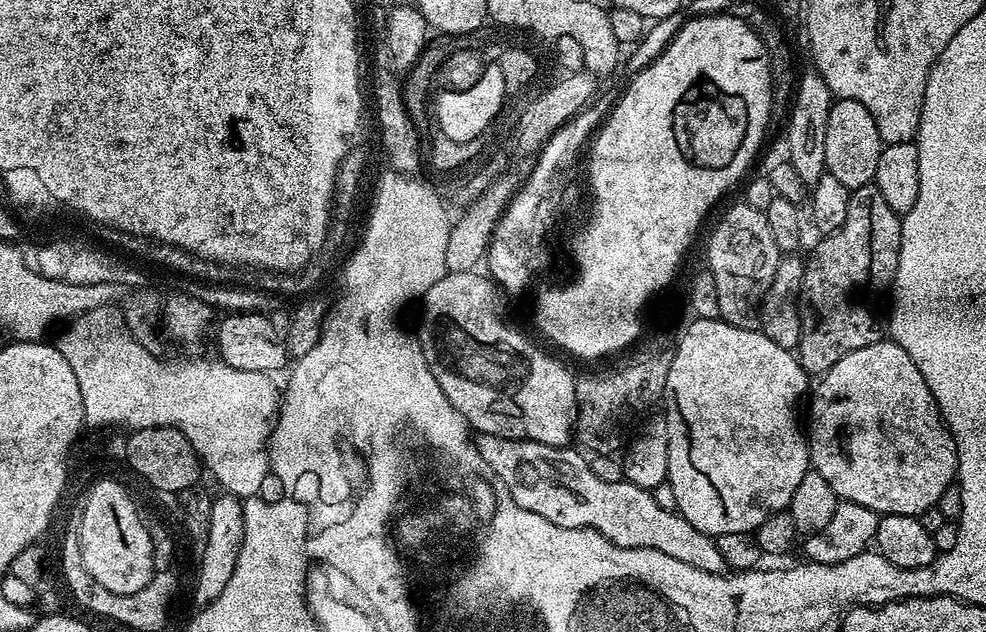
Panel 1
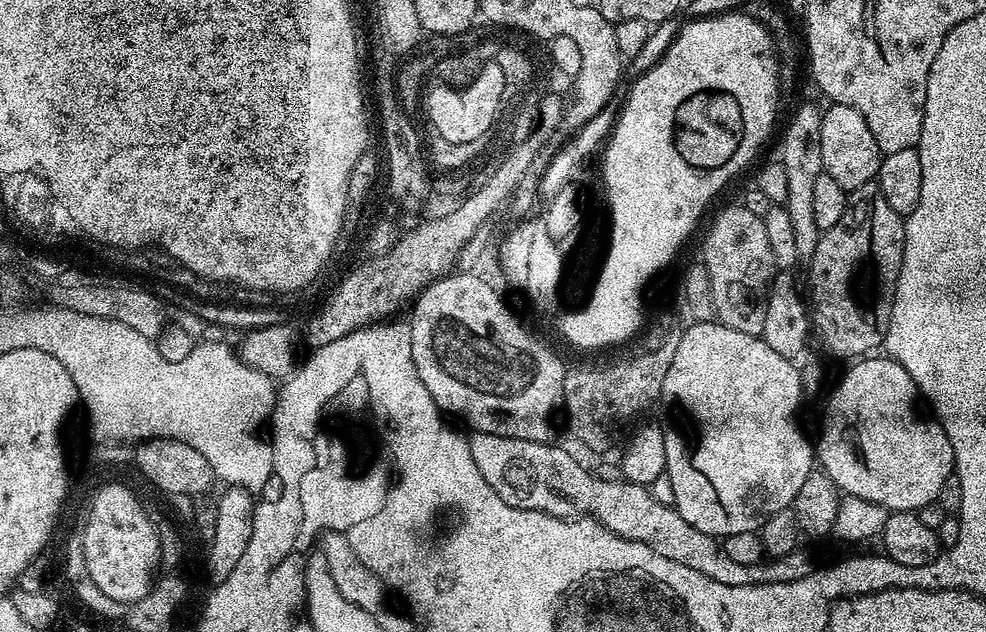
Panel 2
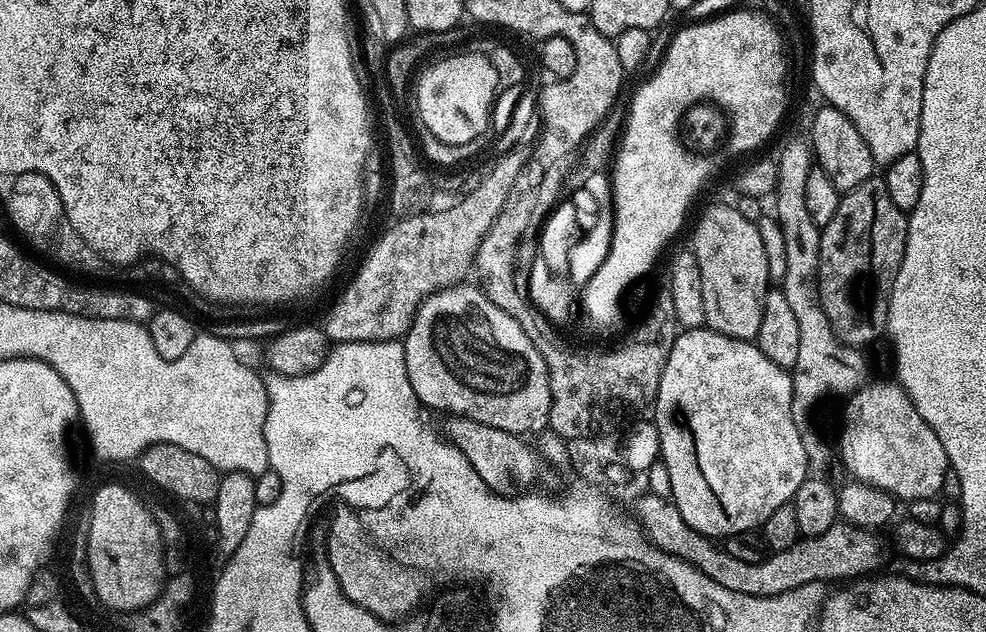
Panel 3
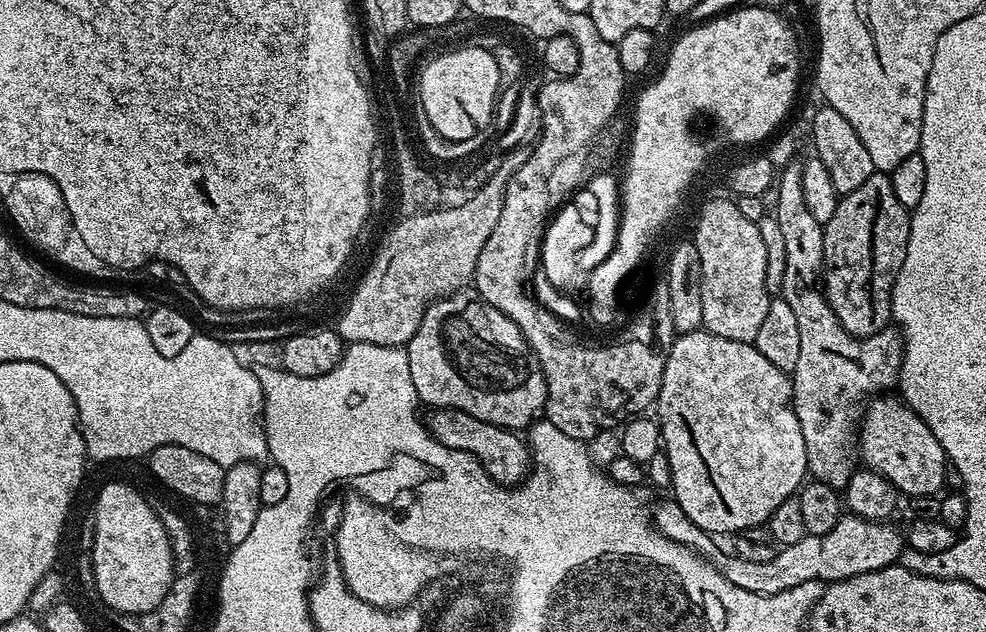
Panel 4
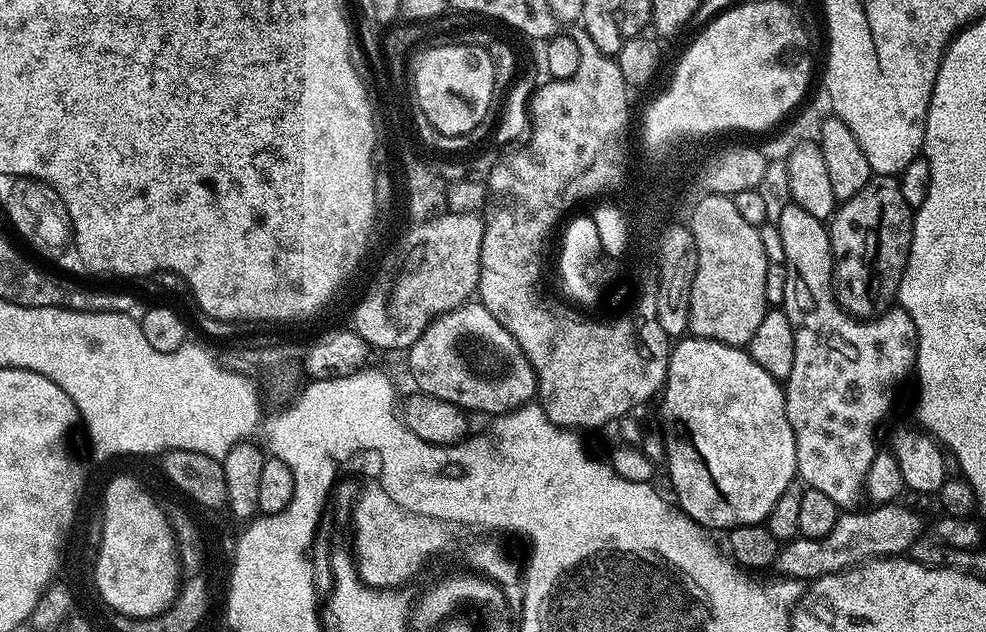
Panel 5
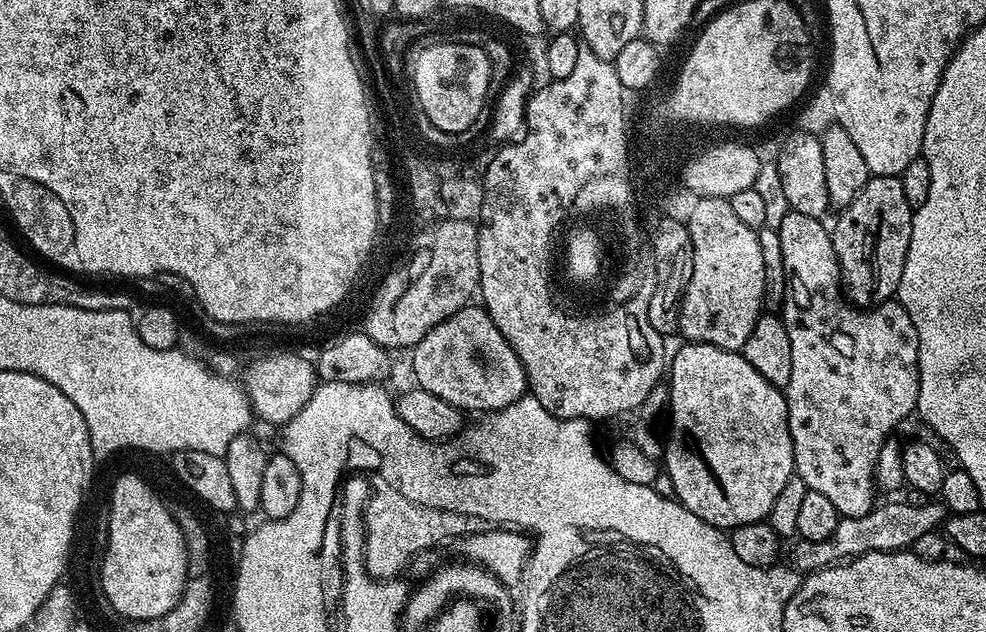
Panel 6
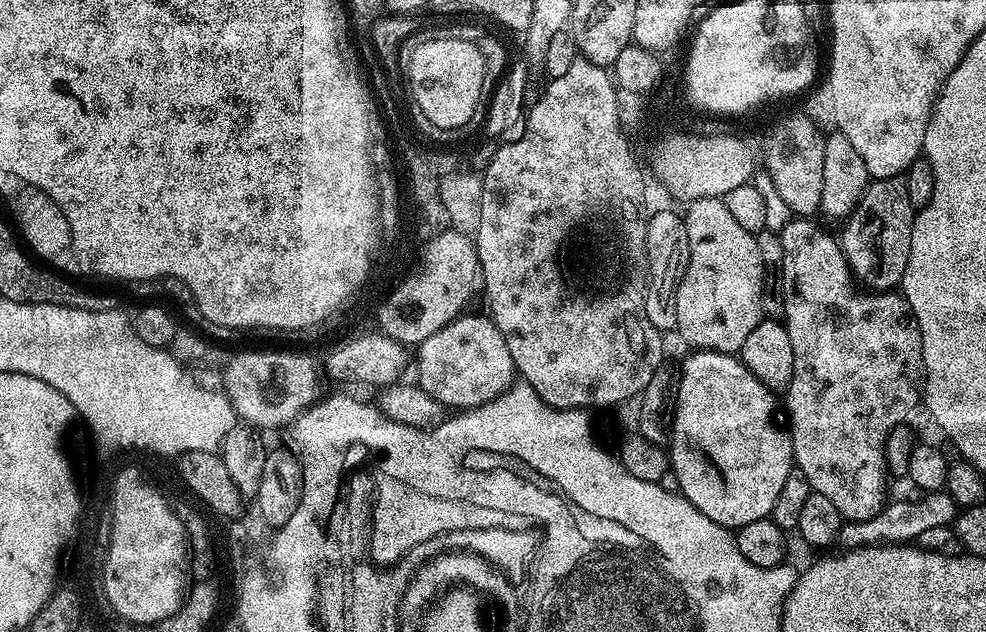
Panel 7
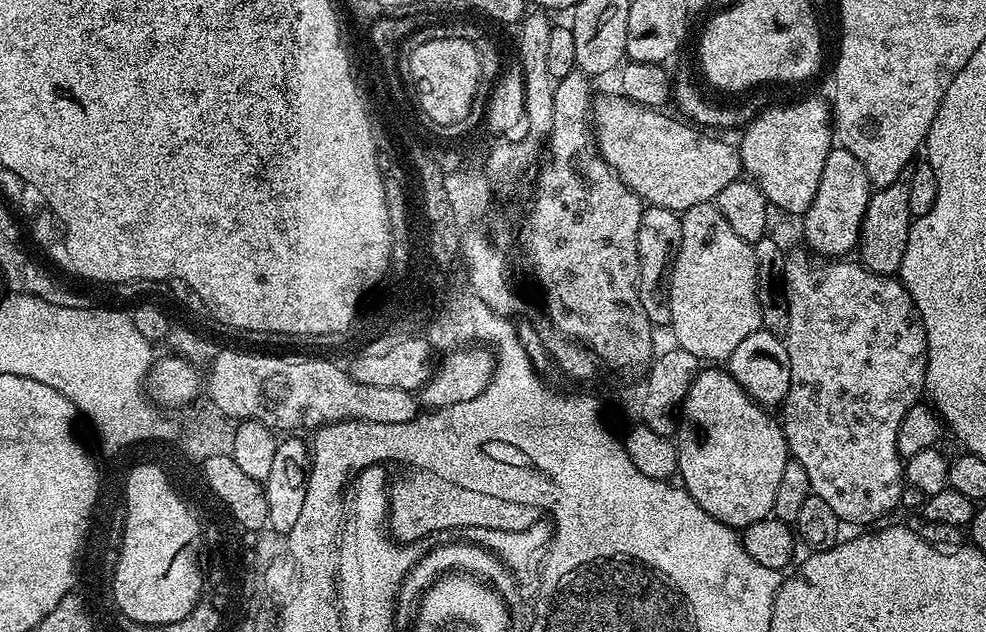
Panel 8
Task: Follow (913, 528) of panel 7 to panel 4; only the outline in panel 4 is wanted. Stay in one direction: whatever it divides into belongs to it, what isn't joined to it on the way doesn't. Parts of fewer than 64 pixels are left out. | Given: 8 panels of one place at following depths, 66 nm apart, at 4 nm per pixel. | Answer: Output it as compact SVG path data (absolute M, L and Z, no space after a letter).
M668 498L665 504L658 505L656 512L654 508L654 523L657 530L666 538L686 546L692 552L698 553L703 560L714 565L718 570L718 574L722 574L722 578L726 578L726 582L732 582L734 586L739 586L742 590L750 590L750 594L762 594L763 596L782 594L782 590L794 590L794 586L802 586L802 582L814 582L815 580L835 582L846 578L854 578L858 574L889 568L890 565L897 563L901 559L906 548L905 533L901 529L899 532L894 526L895 523L882 520L863 520L851 514L844 514L841 515L840 520L834 526L834 530L829 530L826 534L818 534L817 536L806 534L798 542L785 544L774 554L774 558L770 558L770 562L749 562L733 556L731 551L724 549L723 552L712 541L715 539L709 533L703 532L694 522L690 522L690 518L686 518L682 506L678 506L675 498Z

